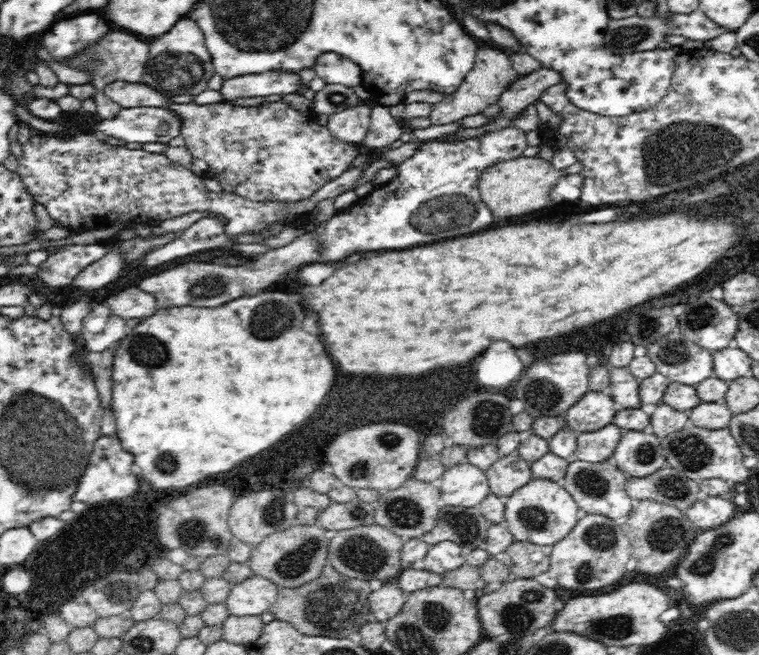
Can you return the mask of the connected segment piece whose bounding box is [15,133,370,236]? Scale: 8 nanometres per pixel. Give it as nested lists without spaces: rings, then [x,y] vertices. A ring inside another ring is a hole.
[[[37,133],[23,144],[23,154],[18,159],[15,172],[21,176],[33,199],[46,208],[54,220],[54,227],[70,232],[104,230],[119,224],[123,224],[124,228],[135,224],[152,226],[190,212],[207,212],[213,216],[226,216],[229,220],[227,231],[236,236],[262,230],[278,220],[282,222],[288,214],[311,212],[320,200],[335,199],[347,190],[354,190],[369,166],[370,161],[352,166],[326,183],[315,195],[298,203],[262,203],[226,191],[211,192],[206,189],[203,176],[194,173],[188,165],[173,162],[164,153],[113,146],[107,144],[104,138],[96,138],[90,133],[57,137]]]

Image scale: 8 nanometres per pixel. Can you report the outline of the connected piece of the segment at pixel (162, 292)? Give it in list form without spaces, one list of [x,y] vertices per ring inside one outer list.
[[[306,233],[287,245],[270,249],[264,256],[252,261],[249,266],[188,262],[144,277],[138,282],[137,287],[152,294],[158,302],[158,308],[172,308],[172,306],[212,306],[214,308],[232,298],[248,297],[252,292],[270,288],[278,280],[278,276],[282,276],[294,266],[310,264],[310,260],[320,260],[320,247],[314,235]]]

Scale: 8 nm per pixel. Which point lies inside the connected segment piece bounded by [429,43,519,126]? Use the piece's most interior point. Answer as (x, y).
(493, 72)

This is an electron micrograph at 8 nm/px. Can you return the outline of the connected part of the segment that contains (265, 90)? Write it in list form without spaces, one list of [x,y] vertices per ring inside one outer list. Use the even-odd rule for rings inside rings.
[[[270,70],[260,74],[244,75],[231,79],[223,79],[220,94],[225,102],[236,98],[254,98],[255,96],[267,97],[276,94],[291,95],[300,94],[312,101],[315,96],[308,84],[303,84],[298,72],[291,70]]]

